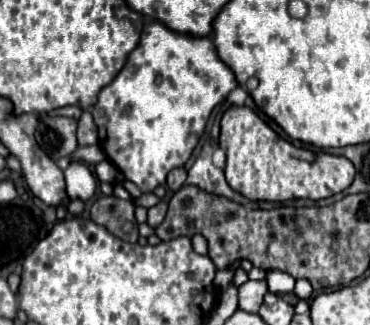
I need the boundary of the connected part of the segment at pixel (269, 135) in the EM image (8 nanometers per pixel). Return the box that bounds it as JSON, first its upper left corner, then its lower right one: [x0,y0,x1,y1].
[220,106,354,202]

